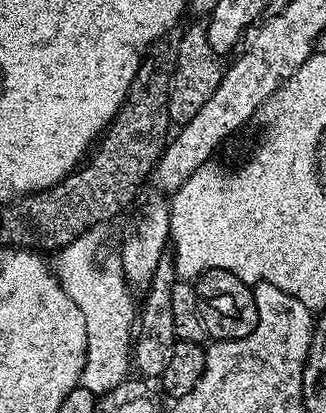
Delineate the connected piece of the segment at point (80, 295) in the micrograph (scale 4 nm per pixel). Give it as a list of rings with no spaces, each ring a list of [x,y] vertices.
[[[84,233],[55,253],[54,271],[62,290],[82,310],[86,322],[86,362],[82,366],[79,387],[97,394],[107,393],[129,375],[130,333],[138,319],[138,304],[132,301],[133,289],[119,267],[103,268],[92,264],[96,252],[95,235]]]

